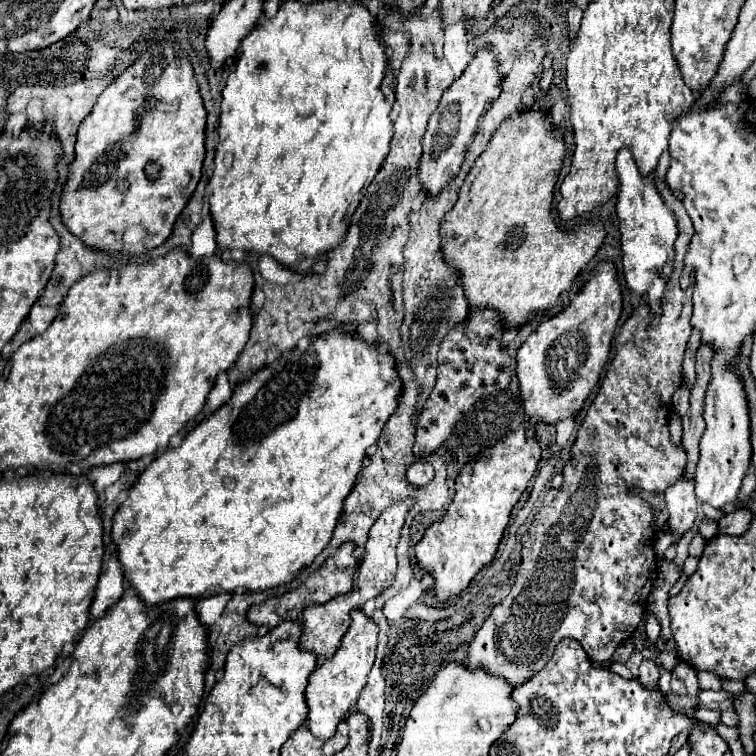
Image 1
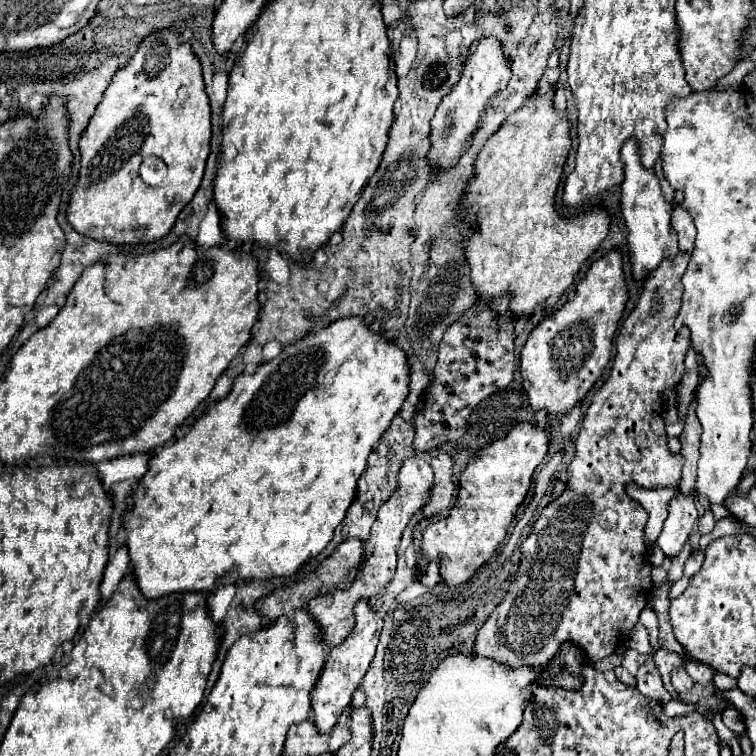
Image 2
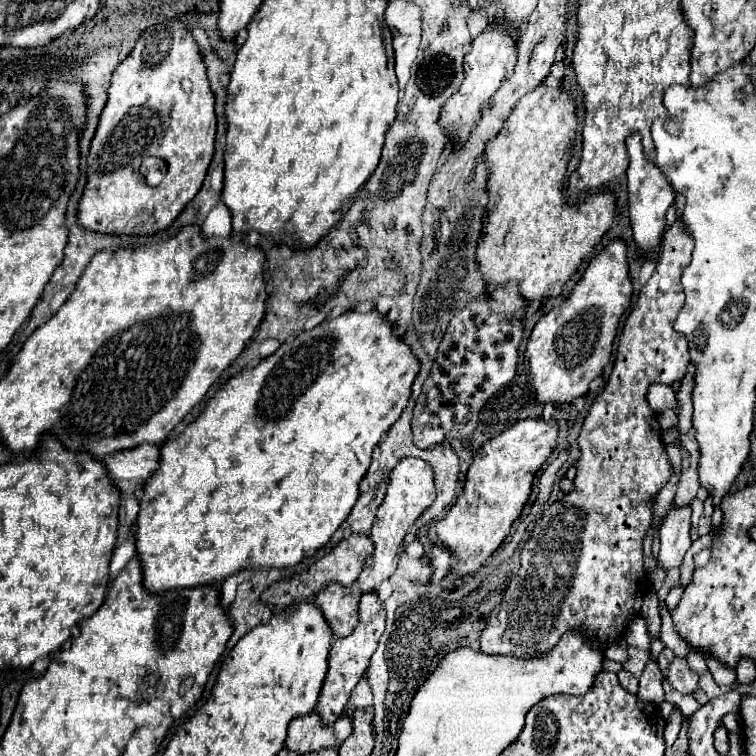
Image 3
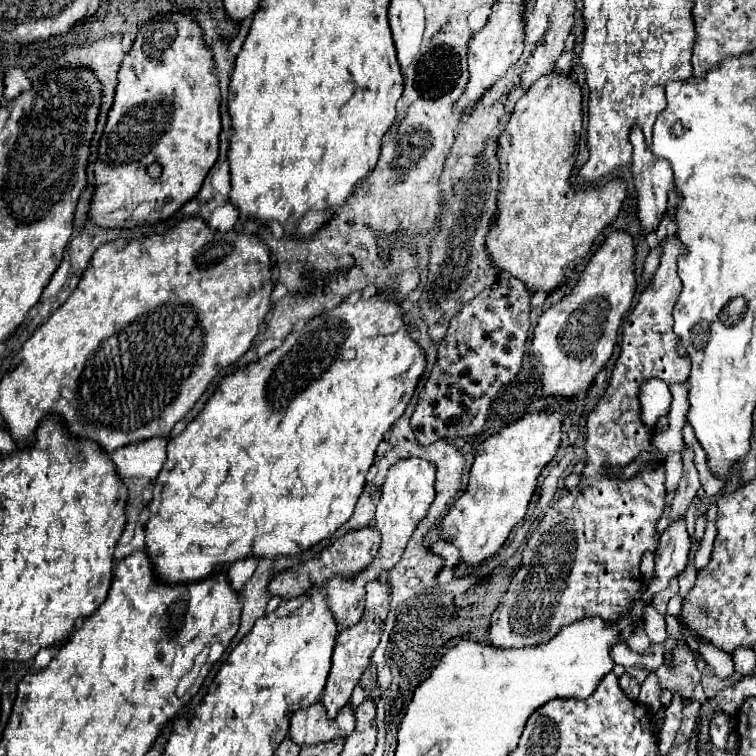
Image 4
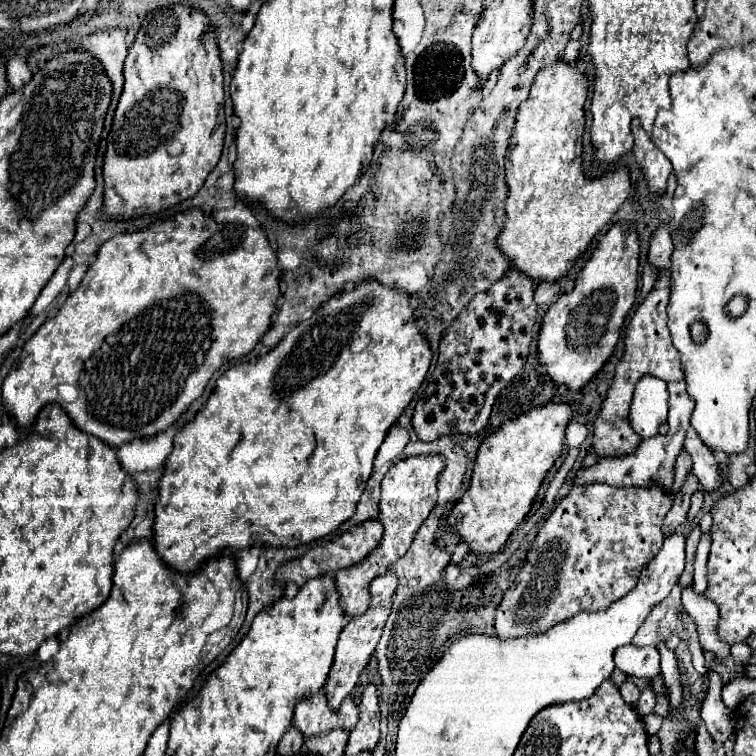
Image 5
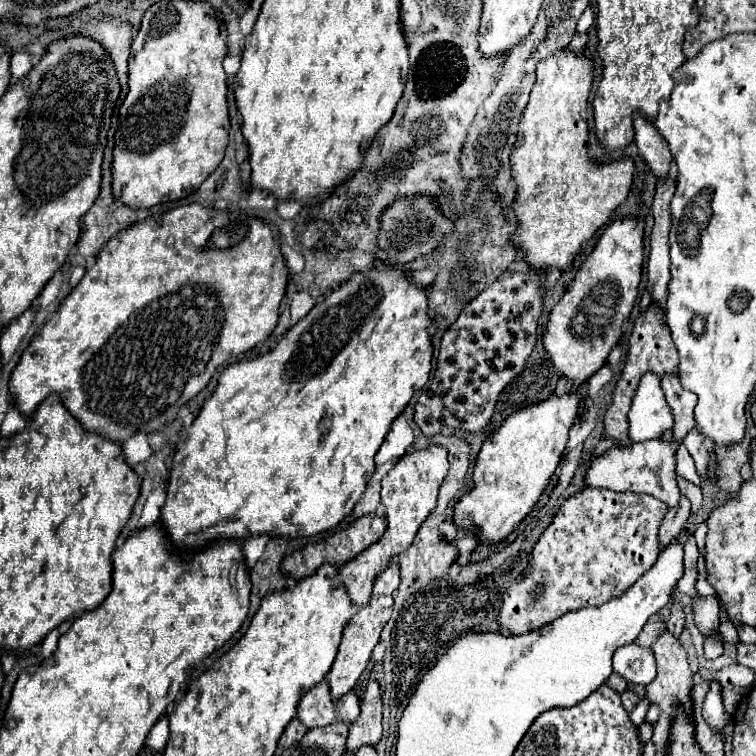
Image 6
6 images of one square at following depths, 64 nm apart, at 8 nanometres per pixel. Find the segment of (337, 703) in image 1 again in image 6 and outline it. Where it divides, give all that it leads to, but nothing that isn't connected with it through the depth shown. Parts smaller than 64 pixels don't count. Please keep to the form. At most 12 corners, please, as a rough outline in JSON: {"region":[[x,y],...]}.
{"region":[[398,564],[376,576],[370,602],[344,630],[328,684],[332,698],[366,670],[398,588]]}

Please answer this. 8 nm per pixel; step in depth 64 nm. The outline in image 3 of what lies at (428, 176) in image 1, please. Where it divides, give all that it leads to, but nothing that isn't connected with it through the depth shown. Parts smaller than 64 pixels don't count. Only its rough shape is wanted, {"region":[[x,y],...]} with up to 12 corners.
{"region":[[502,24],[472,40],[460,92],[440,122],[464,140],[512,76],[518,40]]}

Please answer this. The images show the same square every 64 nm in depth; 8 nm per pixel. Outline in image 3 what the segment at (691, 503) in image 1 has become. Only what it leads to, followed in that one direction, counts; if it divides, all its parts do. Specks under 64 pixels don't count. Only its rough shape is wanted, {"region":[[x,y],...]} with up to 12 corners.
{"region":[[690,506],[668,512],[660,528],[658,568],[682,564],[690,540]]}

